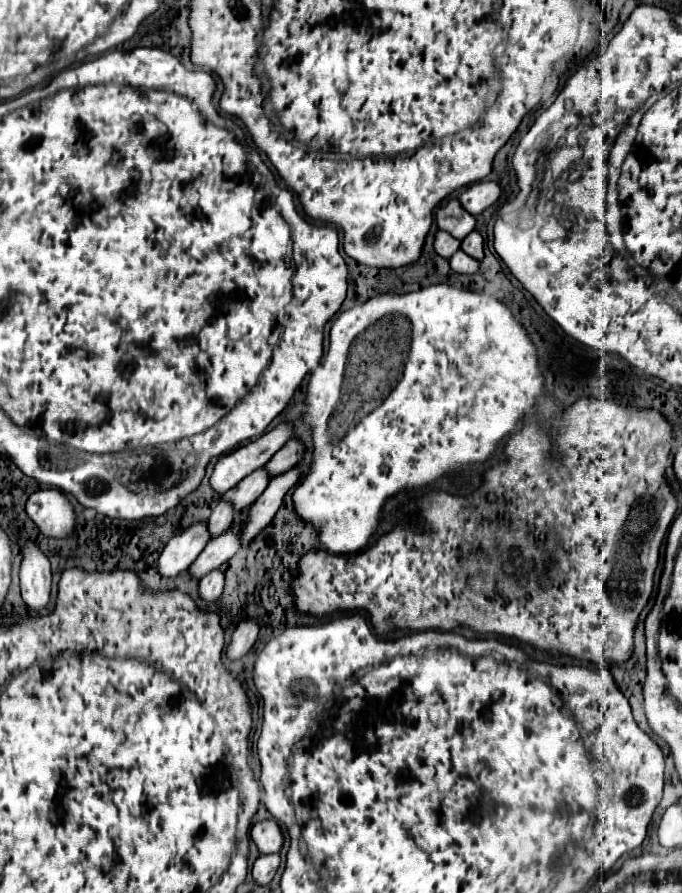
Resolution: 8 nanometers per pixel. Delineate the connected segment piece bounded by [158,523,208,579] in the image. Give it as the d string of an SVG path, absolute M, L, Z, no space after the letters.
M204 523L190 525L186 531L174 535L168 541L158 559L158 573L170 579L178 577L180 571L186 571L194 563L194 559L200 555L206 543L208 543L208 527Z

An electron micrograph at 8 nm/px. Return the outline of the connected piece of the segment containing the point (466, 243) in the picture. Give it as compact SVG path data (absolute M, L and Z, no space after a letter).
M472 231L470 235L466 235L462 239L462 251L468 253L470 257L482 261L482 257L484 257L484 253L482 253L482 237L480 237L478 231Z

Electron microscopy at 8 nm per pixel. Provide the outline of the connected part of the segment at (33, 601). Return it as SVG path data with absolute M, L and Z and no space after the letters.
M24 545L24 561L20 565L22 599L32 611L42 611L50 603L52 573L46 555L34 545Z

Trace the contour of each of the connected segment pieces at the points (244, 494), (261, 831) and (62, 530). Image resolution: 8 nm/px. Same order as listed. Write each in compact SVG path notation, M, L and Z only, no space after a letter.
M256 469L254 473L244 477L244 481L240 481L234 489L226 491L222 495L222 499L226 503L230 503L236 513L240 513L240 509L250 507L264 493L264 489L268 487L268 481L270 481L270 477L266 475L266 471L264 469Z
M268 819L268 821L260 821L256 823L252 829L250 829L250 837L252 841L256 843L258 851L262 855L268 855L268 853L278 853L280 847L282 847L282 831L278 827L278 823L274 819Z
M40 489L40 491L32 493L30 499L26 501L26 513L38 525L40 533L46 537L52 537L52 539L66 539L76 529L76 511L74 511L72 503L68 501L68 497L56 489Z

